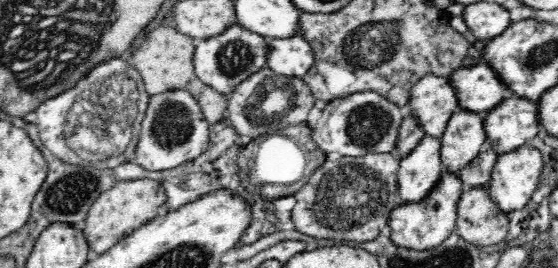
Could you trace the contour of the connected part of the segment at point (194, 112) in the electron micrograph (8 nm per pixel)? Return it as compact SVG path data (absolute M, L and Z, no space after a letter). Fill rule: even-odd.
M185 89L152 95L147 107L146 117L143 119L142 129L137 147L135 147L135 160L133 163L151 171L161 172L179 167L182 163L200 157L209 145L210 123L204 118L204 113L197 100Z

